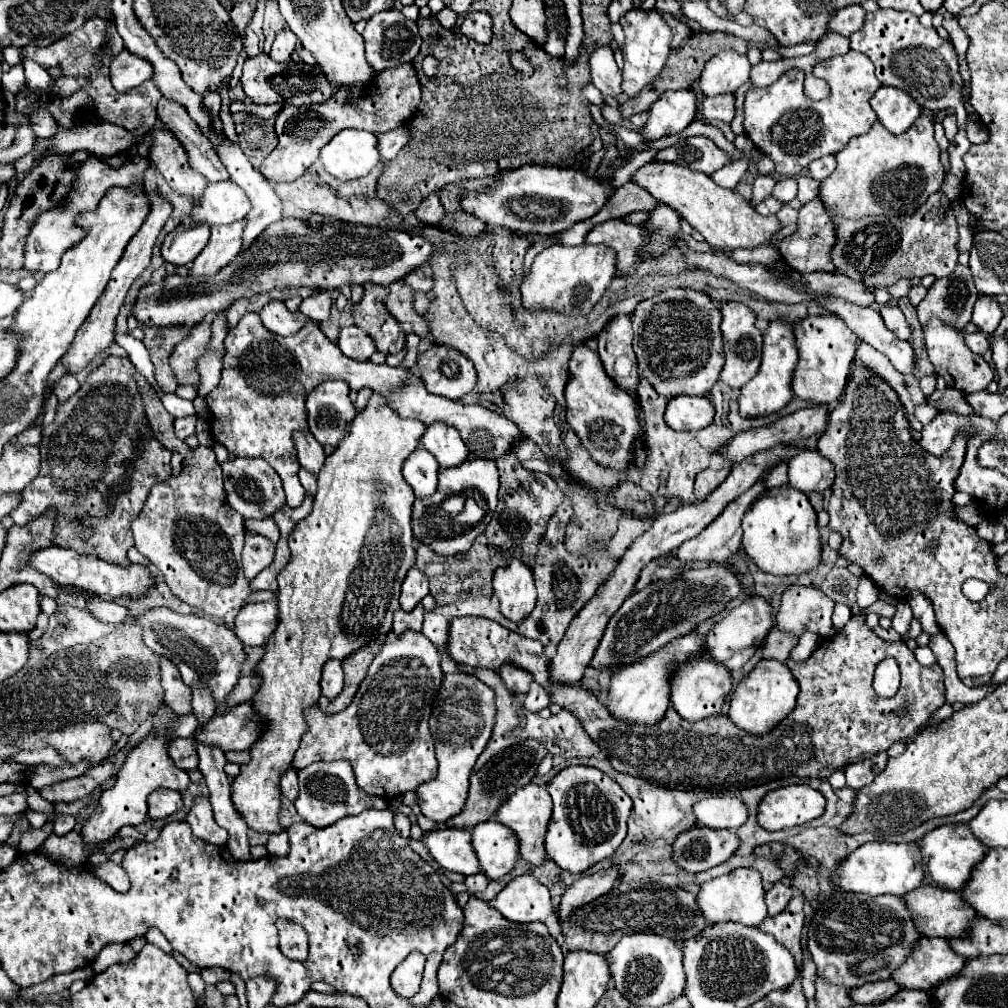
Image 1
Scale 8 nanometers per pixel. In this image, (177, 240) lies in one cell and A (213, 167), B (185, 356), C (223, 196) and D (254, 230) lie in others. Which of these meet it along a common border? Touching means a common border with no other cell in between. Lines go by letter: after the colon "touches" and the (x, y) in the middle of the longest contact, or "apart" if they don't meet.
A: apart
B: apart
C: touches (202, 223)
D: apart

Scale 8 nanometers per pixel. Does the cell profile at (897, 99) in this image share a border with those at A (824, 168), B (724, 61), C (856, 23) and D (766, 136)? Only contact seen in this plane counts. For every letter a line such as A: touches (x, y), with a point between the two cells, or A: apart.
A: apart
B: apart
C: apart
D: touches (871, 105)

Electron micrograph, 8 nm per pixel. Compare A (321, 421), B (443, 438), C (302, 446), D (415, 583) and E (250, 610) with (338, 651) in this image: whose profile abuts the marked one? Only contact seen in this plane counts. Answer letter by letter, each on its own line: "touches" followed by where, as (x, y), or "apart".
A: touches (348, 429)
B: touches (422, 434)
C: touches (322, 466)
D: touches (401, 585)
E: touches (277, 622)

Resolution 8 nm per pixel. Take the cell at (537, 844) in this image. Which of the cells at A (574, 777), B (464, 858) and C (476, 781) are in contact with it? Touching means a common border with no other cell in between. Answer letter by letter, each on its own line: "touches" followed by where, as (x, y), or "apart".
A: touches (549, 820)
B: apart
C: touches (511, 795)

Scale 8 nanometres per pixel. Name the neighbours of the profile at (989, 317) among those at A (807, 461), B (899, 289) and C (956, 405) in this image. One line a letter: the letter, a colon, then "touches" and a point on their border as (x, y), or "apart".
A: apart
B: apart
C: apart

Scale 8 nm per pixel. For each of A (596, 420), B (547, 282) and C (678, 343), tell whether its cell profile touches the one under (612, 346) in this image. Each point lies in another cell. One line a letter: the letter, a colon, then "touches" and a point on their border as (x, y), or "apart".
A: touches (611, 377)
B: apart
C: touches (632, 345)

